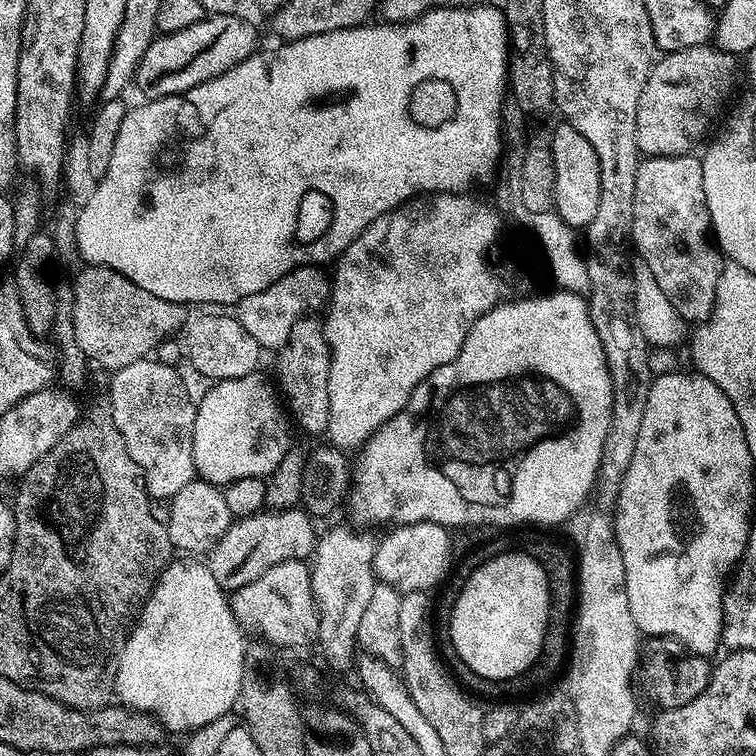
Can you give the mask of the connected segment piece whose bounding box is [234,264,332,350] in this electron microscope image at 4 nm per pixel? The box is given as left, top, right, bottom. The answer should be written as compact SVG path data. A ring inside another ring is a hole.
M308 264L305 268L294 268L290 274L278 278L266 290L258 290L258 294L250 294L250 298L242 298L235 305L234 315L242 330L258 342L261 349L279 350L290 338L290 330L302 319L305 319L315 308L323 309L332 294L332 282L329 273L323 267Z

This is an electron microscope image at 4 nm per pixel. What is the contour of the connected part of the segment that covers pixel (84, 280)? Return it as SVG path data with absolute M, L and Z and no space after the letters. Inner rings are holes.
M90 264L81 267L81 272L74 276L74 338L84 354L84 359L100 368L109 368L109 373L116 373L120 368L138 362L144 357L151 357L164 341L171 341L175 332L189 323L189 309L178 302L170 302L166 298L158 298L150 294L150 290L142 290L130 278L118 274L118 270L104 268L101 264Z

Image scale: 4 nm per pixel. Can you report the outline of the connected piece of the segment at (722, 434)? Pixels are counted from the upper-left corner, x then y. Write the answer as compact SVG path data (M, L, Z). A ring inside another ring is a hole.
M673 370L653 379L646 414L642 414L642 430L638 430L634 456L624 474L612 518L626 574L630 614L634 614L634 622L645 637L673 636L694 656L711 657L712 651L721 647L726 581L744 558L748 529L753 523L752 500L748 497L752 492L752 464L754 457L746 446L742 422L738 422L730 398L710 378L695 370Z

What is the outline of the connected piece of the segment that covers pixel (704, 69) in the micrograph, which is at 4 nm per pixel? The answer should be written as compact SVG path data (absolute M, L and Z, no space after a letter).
M711 43L699 44L693 48L686 50L678 50L677 52L670 52L661 55L655 61L650 70L650 74L646 78L646 86L642 86L642 98L638 98L638 118L636 119L636 137L638 138L638 146L641 153L645 157L649 156L687 156L693 151L692 148L704 135L708 132L708 127L712 124L712 119L716 116L716 111L720 108L720 103L724 100L724 95L732 88L732 83L736 80L736 60L737 57L731 52L723 52L721 48L713 46Z

